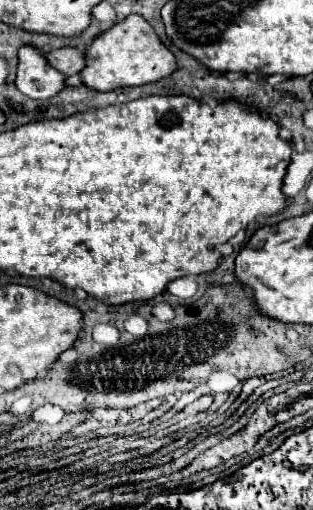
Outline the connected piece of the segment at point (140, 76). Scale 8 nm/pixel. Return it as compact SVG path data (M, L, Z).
M129 16L123 22L105 30L89 48L87 48L87 66L81 72L83 84L93 90L115 90L123 86L141 86L157 82L171 76L177 70L177 60L173 52L161 42L151 24L143 16Z

